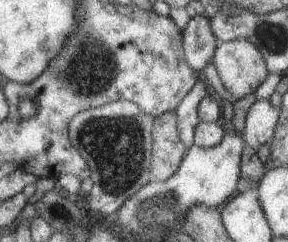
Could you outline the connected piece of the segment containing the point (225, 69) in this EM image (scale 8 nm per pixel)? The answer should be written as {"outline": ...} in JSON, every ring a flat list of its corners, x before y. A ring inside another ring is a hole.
{"outline":[[246,38,220,42,213,64,222,84,235,99,255,92,269,74,262,53]]}

